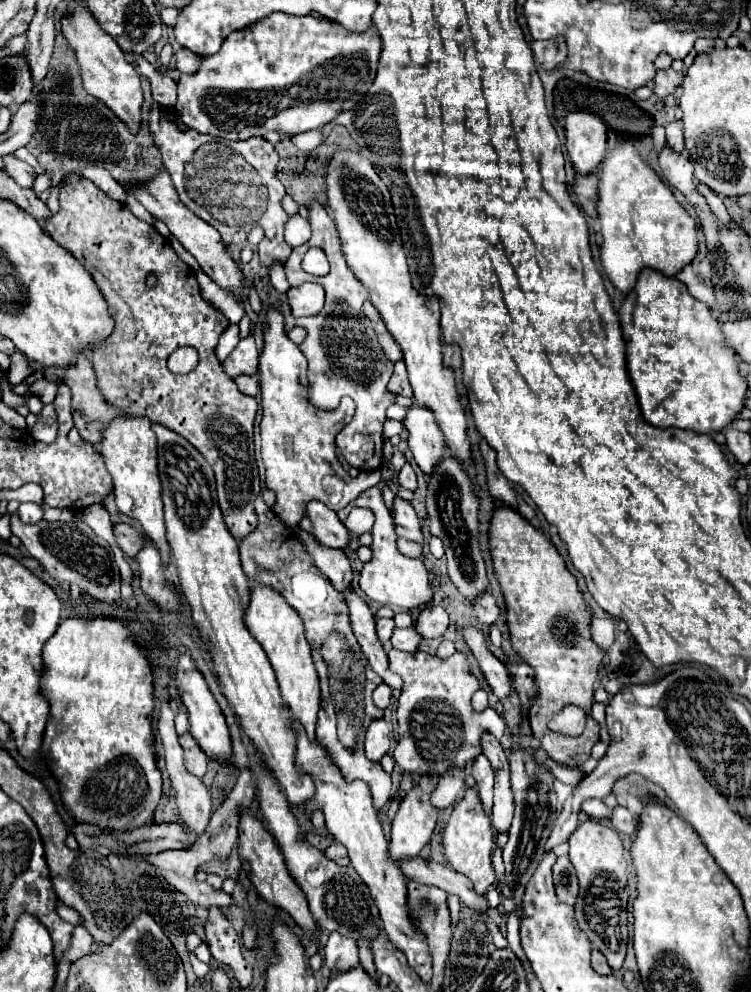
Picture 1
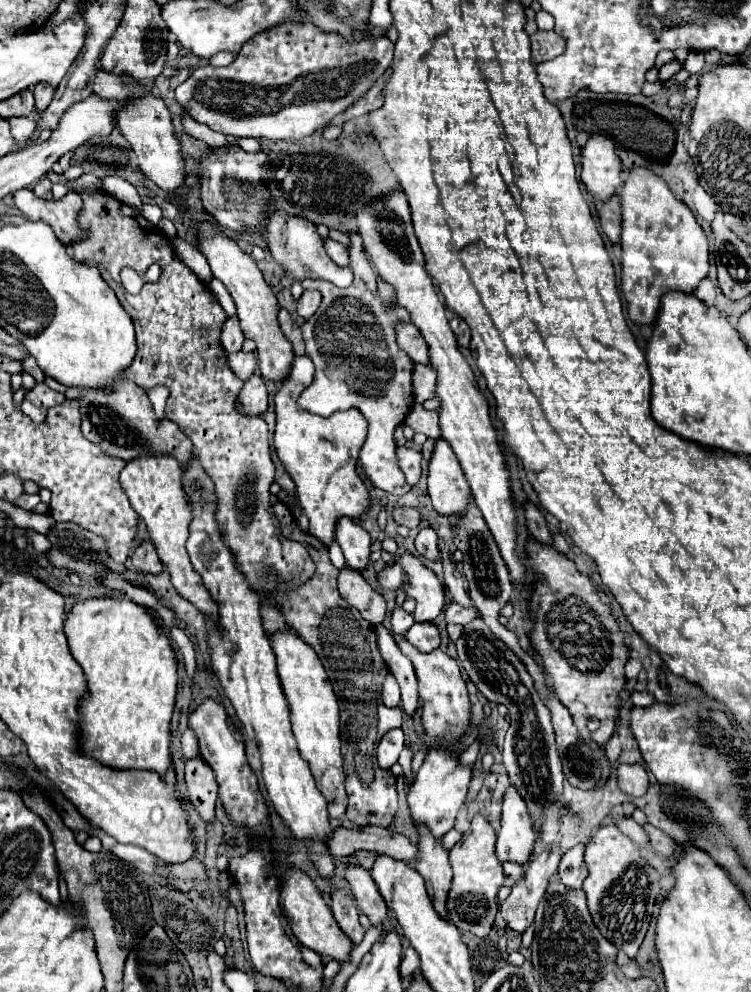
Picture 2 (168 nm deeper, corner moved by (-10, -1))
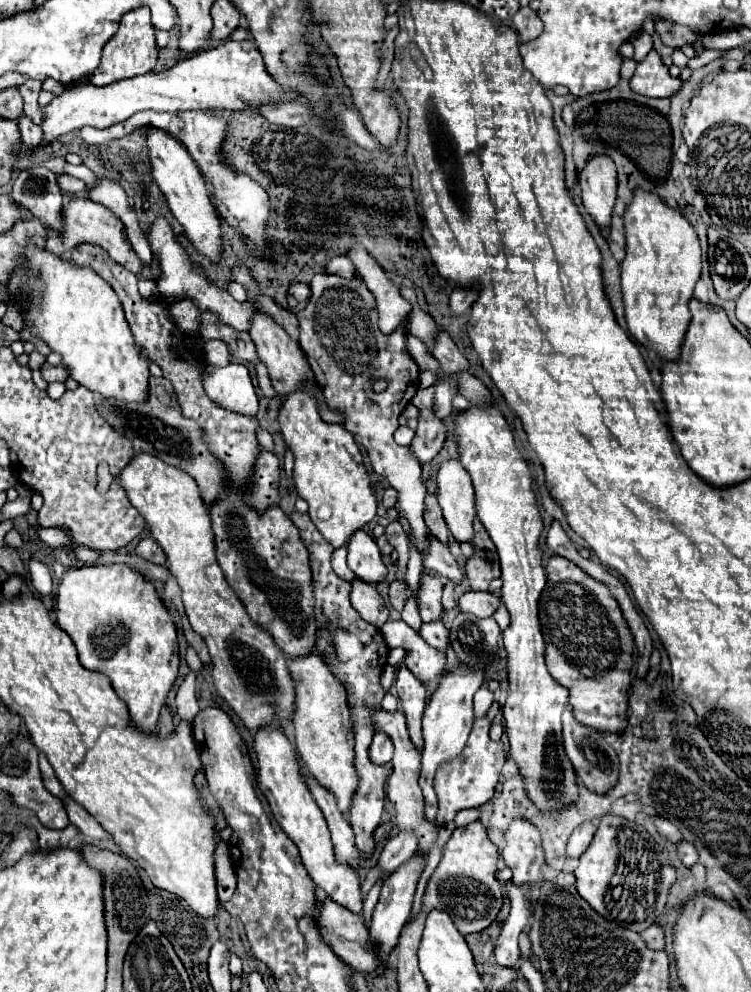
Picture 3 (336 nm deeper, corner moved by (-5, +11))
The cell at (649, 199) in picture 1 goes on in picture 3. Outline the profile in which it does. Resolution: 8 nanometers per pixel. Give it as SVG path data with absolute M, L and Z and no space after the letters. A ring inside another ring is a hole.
M637 189L625 211L627 249L621 263L623 305L629 333L659 355L661 361L677 361L691 321L689 301L701 275L701 247L693 225L681 211L667 207L657 195Z

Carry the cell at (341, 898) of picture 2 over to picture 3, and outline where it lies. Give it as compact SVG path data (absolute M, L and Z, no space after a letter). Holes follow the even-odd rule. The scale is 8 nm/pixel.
M277 719L273 721L273 725L259 729L259 733L255 735L255 751L257 751L257 761L259 761L259 775L257 775L259 789L267 797L271 813L277 819L277 823L299 847L301 861L305 869L309 871L309 875L313 877L315 885L321 887L335 903L347 907L353 913L361 913L363 895L359 887L361 883L359 875L347 863L337 861L327 823L321 815L321 809L313 803L313 797L309 795L309 787L305 785L301 777L301 765L299 765L295 747L285 737Z

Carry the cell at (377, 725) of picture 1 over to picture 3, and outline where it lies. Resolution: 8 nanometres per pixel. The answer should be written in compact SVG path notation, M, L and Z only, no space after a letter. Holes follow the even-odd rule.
M373 735L373 743L369 747L369 759L377 765L385 765L389 763L393 757L393 745L389 743L389 739L385 739L385 735Z

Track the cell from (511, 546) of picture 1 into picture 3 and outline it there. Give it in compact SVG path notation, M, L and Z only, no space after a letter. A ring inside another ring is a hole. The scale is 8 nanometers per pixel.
M555 555L549 559L547 577L547 589L553 589L553 593L541 593L539 599L547 667L553 679L569 689L569 703L579 723L599 733L621 733L629 717L627 703L635 645L619 603L609 595L607 585L595 581L565 557Z

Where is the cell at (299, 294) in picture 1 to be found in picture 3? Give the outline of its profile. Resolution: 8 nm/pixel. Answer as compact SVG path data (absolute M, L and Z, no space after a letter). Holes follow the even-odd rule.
M293 283L291 287L289 287L289 291L287 291L295 301L299 301L299 303L303 303L307 297L309 297L309 287L305 285L305 283Z

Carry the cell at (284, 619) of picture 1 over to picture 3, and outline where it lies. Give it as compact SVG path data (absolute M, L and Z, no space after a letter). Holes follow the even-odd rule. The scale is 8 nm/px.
M317 653L305 655L301 659L287 659L291 677L295 679L297 713L293 717L295 727L295 747L299 759L307 765L307 771L335 795L337 807L343 815L349 813L353 795L357 791L357 771L355 771L355 733L353 719L347 703L345 685L341 685L335 675L327 669Z

